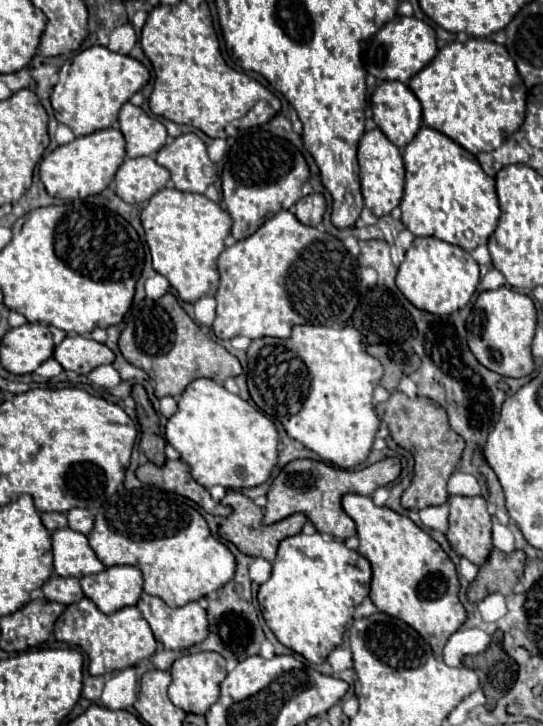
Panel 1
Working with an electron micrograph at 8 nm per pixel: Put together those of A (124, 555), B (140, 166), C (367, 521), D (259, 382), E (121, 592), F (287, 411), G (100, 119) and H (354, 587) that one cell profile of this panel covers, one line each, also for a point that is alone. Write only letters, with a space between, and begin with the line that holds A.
A
B
C
D F
E
G
H

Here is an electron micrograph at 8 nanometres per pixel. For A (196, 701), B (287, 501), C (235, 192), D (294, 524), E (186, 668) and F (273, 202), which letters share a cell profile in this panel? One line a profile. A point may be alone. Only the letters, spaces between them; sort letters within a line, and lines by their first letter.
A E
B
C F
D

